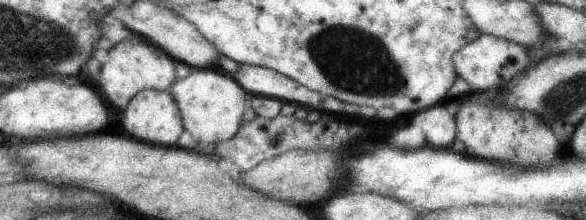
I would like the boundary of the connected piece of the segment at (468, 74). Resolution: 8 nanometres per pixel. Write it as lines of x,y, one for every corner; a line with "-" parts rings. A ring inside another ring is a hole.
481,34
464,47
457,49
452,58
453,70
456,76
465,80
469,88
485,89
505,88
519,73
523,73
531,61
525,48
517,43
506,41
488,34

